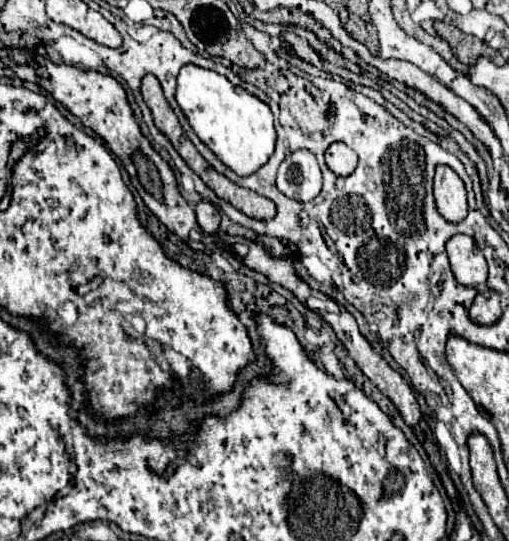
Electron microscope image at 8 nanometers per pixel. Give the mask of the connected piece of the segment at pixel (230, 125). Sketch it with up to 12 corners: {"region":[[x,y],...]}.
{"region":[[184,65],[176,101],[236,175],[274,153],[266,103]]}

